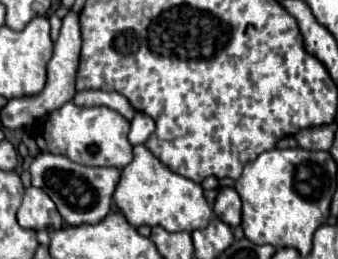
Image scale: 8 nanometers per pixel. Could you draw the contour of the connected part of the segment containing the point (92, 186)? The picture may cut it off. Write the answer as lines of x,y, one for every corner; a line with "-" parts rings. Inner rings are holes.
40,153
30,165
32,185
42,189
58,207
66,225
94,225
102,221
112,209
112,193
120,181
120,171
114,167
88,167
70,161
64,155

